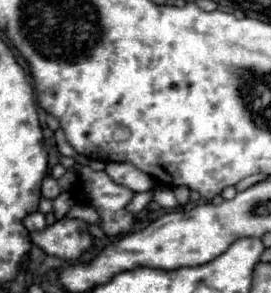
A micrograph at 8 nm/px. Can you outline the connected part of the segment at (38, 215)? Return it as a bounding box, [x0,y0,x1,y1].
[22,212,46,232]

